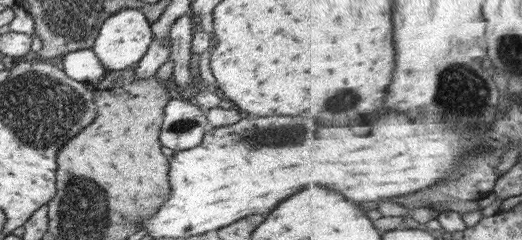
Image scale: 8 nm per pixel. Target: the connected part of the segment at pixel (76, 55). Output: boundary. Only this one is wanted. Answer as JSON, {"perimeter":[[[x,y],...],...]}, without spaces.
{"perimeter":[[[91,48],[78,49],[78,51],[67,53],[62,59],[58,57],[56,63],[70,79],[82,81],[82,83],[86,83],[86,81],[88,84],[97,82],[102,79],[104,73],[103,65]]]}

